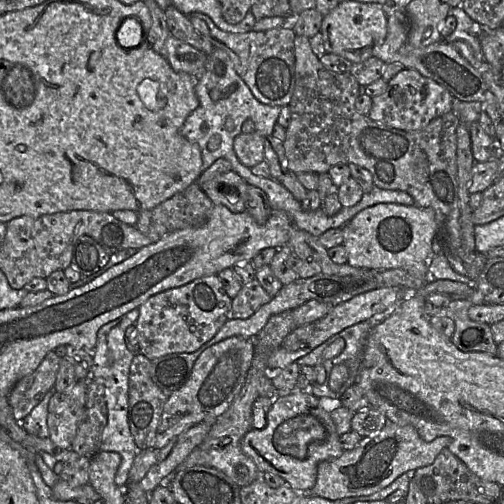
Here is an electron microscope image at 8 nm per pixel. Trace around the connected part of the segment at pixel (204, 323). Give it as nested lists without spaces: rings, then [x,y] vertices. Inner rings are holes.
[[[215,274],[151,296],[138,308],[134,342],[139,353],[153,361],[169,354],[197,351],[226,323],[231,304],[232,299]]]

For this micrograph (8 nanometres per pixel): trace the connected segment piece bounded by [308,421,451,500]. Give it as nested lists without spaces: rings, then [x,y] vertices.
[[[387,421],[381,431],[374,436],[362,437],[352,450],[345,450],[337,458],[320,462],[315,485],[308,493],[328,500],[373,494],[387,487],[400,475],[432,464],[450,442],[448,436],[426,442],[413,426]]]

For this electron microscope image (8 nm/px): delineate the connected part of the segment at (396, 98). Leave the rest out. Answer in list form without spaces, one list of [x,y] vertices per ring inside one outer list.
[[[405,68],[388,81],[383,94],[372,97],[372,108],[368,115],[372,120],[392,128],[417,131],[452,109],[453,96],[446,88],[417,70]]]

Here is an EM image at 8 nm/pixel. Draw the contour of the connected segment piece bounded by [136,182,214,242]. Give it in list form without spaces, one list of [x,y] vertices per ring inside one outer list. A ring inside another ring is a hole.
[[[194,182],[155,208],[137,212],[136,228],[156,242],[168,233],[203,224],[213,206],[212,200]]]

